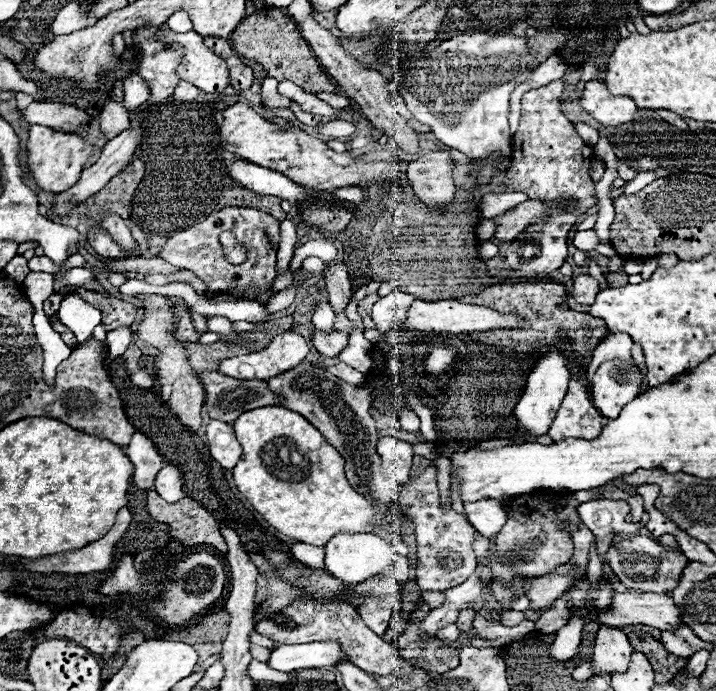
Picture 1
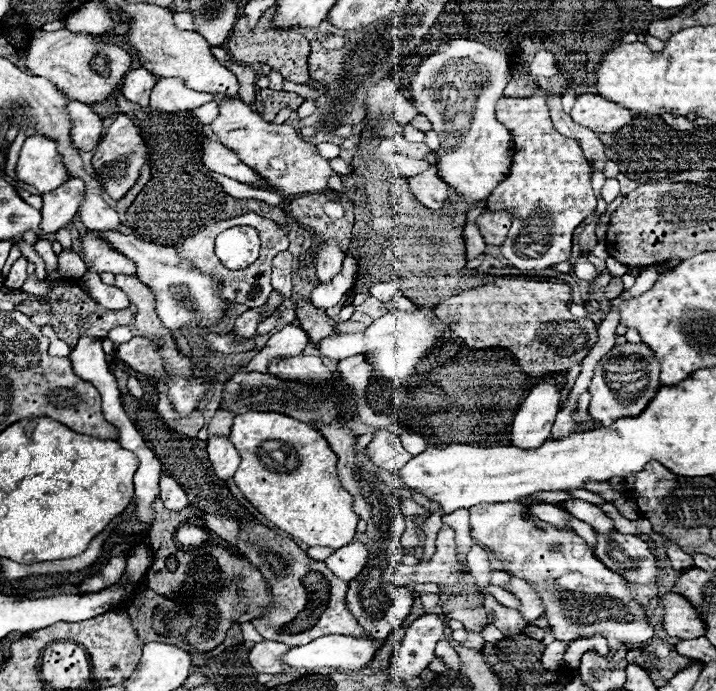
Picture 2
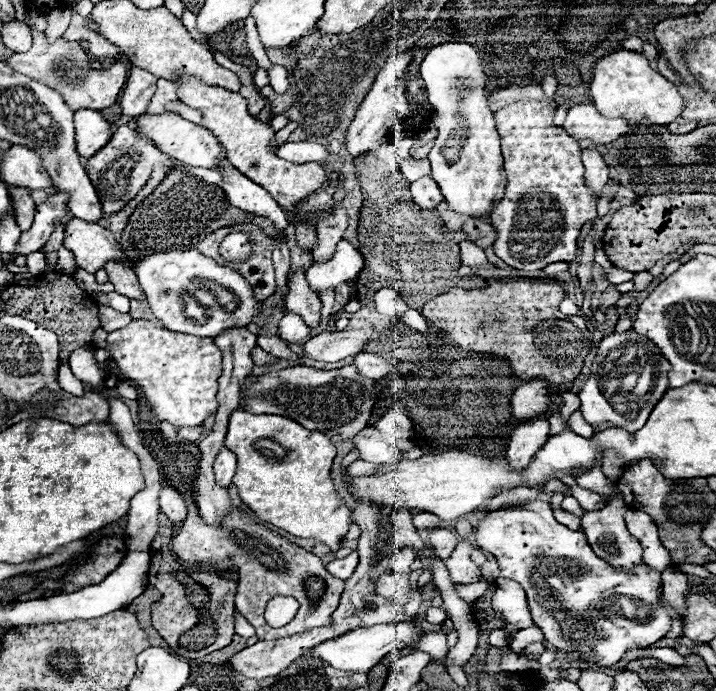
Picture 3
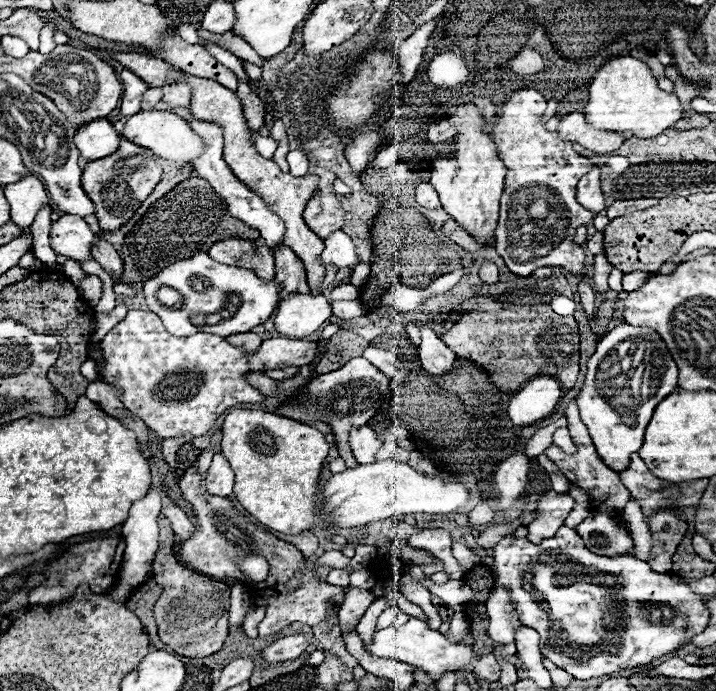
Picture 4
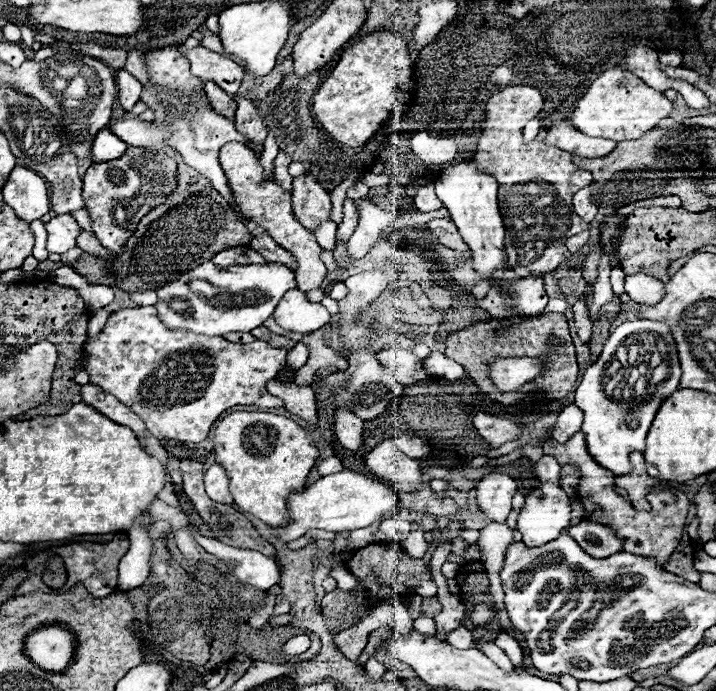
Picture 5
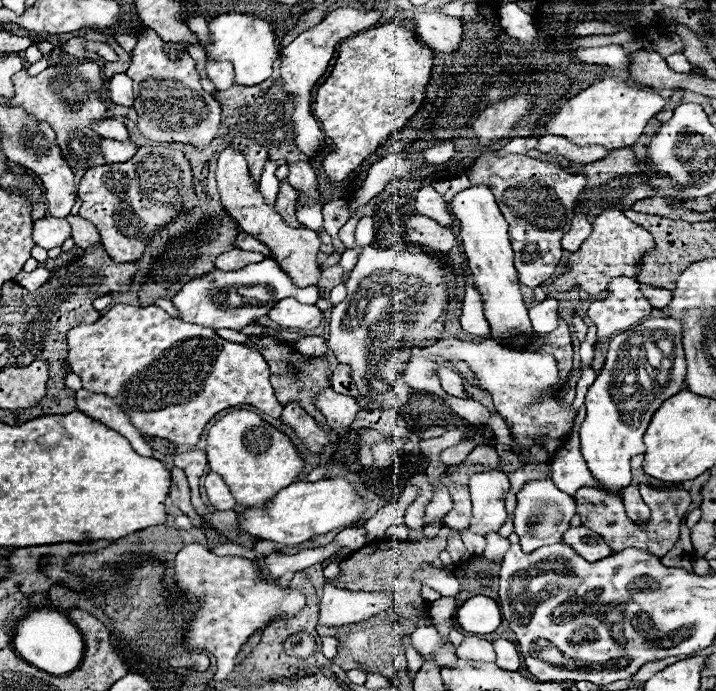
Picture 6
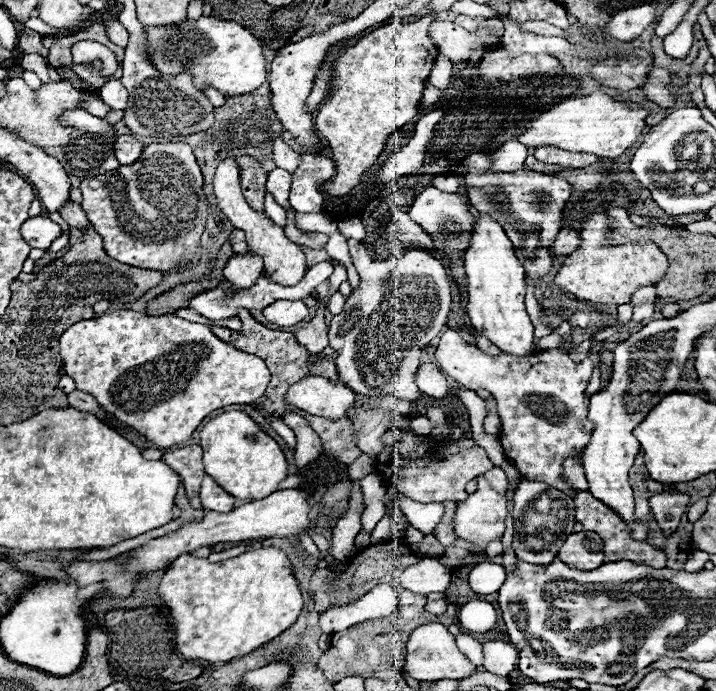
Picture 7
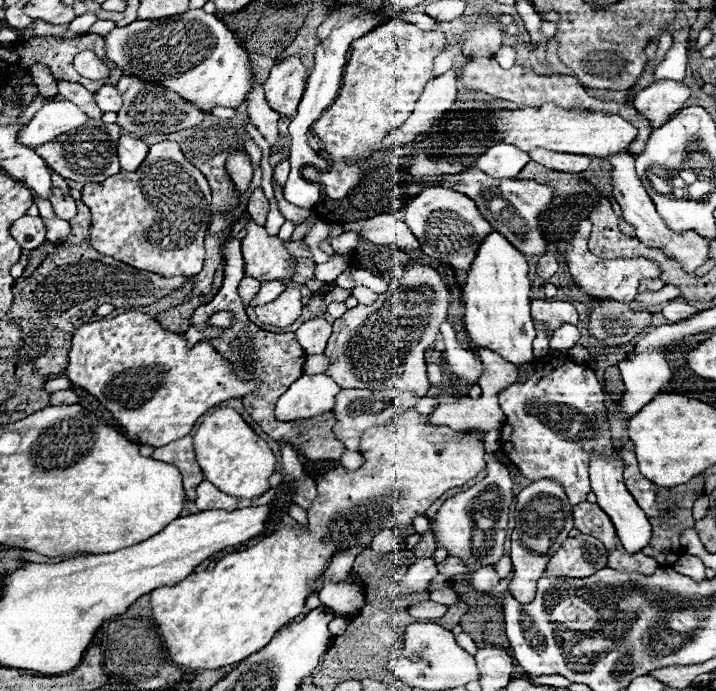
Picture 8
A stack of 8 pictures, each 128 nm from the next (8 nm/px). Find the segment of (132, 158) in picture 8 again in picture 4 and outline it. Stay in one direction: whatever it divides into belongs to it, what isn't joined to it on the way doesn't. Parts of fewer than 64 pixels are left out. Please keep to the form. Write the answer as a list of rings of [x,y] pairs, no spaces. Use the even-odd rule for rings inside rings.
[[[100,118],[96,122],[78,128],[74,136],[74,144],[78,146],[84,158],[100,160],[104,156],[110,156],[114,150],[118,150],[120,134],[112,128],[112,124],[106,118]]]

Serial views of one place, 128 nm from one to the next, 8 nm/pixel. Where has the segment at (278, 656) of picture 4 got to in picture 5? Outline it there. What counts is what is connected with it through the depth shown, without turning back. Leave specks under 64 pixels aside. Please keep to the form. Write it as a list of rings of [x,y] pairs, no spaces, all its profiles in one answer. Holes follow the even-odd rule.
[[[297,635],[284,644],[284,652],[288,655],[299,655],[309,649],[311,640],[307,635]]]

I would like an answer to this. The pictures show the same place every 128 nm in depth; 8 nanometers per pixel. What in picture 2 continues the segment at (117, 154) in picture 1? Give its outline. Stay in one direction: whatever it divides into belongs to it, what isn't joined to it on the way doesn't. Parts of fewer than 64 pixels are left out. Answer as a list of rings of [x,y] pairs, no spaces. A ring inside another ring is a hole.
[[[72,178],[60,188],[42,194],[42,222],[40,222],[40,232],[42,234],[52,234],[64,228],[68,222],[78,212],[78,206],[84,198],[84,182],[80,178]]]

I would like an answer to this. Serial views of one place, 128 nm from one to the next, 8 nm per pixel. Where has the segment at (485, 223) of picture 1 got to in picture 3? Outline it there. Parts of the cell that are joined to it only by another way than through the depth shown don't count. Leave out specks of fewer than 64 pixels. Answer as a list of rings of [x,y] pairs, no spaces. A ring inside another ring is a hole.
[[[464,240],[464,242],[460,242],[460,248],[462,248],[460,256],[462,256],[462,264],[464,266],[480,266],[480,264],[488,262],[486,256],[484,256],[484,250],[478,248],[476,244]]]

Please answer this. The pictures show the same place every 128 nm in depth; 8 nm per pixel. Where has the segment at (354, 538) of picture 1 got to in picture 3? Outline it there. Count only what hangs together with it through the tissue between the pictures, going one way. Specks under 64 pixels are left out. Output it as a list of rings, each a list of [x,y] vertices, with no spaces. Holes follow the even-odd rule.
[[[354,550],[350,556],[346,556],[346,558],[342,558],[342,560],[332,560],[332,562],[326,566],[326,570],[328,570],[334,578],[346,580],[346,578],[350,578],[350,576],[354,574],[356,566],[358,566],[358,554],[356,554],[356,550]]]

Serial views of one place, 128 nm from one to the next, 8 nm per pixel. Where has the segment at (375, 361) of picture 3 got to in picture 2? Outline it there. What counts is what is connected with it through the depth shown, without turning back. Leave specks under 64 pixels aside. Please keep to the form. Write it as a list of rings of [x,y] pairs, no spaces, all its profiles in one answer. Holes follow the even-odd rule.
[[[358,354],[358,356],[342,360],[338,364],[338,372],[342,374],[344,382],[348,382],[356,390],[356,394],[360,394],[360,392],[366,390],[374,368],[366,362],[366,358],[362,354]]]

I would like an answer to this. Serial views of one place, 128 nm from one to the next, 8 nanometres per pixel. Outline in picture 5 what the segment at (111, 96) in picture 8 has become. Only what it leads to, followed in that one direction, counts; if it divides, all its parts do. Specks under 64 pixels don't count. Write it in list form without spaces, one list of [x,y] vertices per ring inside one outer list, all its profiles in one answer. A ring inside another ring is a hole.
[[[120,70],[116,74],[116,84],[118,84],[118,100],[120,104],[124,106],[126,112],[132,110],[132,106],[138,102],[140,98],[140,90],[142,90],[142,84],[132,78],[132,74],[128,74],[126,70]]]

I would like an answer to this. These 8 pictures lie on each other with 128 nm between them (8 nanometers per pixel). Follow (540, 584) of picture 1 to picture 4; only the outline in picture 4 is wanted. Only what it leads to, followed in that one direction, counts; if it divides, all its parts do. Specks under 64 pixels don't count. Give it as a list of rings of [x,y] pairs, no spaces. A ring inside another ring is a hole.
[[[502,586],[494,588],[490,598],[486,600],[488,616],[490,616],[490,626],[488,634],[494,642],[498,644],[512,644],[514,642],[514,626],[518,626],[516,610],[510,602],[510,594],[502,590]]]

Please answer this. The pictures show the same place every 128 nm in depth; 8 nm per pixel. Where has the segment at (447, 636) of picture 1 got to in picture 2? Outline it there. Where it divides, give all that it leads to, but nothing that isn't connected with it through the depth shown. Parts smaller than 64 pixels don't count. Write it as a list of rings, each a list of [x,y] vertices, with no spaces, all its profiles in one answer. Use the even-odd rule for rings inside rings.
[[[440,640],[436,644],[436,656],[446,664],[448,670],[460,670],[460,660],[458,660],[458,654],[454,652],[454,648],[450,648],[448,640]]]

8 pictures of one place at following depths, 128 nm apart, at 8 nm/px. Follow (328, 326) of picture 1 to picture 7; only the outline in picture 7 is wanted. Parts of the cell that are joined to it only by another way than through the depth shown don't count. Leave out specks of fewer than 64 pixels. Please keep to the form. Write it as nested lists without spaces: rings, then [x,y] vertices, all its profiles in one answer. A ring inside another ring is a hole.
[[[304,150],[300,154],[300,164],[292,174],[290,206],[296,212],[320,212],[324,198],[320,192],[320,182],[332,178],[334,164],[330,158]]]

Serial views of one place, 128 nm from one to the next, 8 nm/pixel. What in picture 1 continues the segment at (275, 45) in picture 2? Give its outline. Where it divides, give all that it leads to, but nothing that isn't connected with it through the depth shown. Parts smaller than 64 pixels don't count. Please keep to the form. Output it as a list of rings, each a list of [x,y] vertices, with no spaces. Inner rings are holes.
[[[270,6],[264,10],[250,12],[240,22],[240,26],[232,32],[230,42],[240,56],[262,64],[264,70],[268,72],[268,76],[272,76],[276,80],[292,80],[294,84],[298,84],[300,88],[304,88],[310,94],[314,94],[314,92],[336,94],[338,92],[334,80],[328,78],[326,72],[318,66],[314,54],[308,48],[308,42],[302,38],[300,30],[298,30],[298,24],[290,16],[286,16],[282,8]]]

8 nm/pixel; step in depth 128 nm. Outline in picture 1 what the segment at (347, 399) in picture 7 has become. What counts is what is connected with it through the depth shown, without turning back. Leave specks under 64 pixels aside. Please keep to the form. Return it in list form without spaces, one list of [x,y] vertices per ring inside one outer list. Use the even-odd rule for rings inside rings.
[[[386,436],[378,440],[378,454],[382,458],[382,468],[388,478],[402,478],[400,486],[406,484],[412,466],[412,446],[398,436]]]

